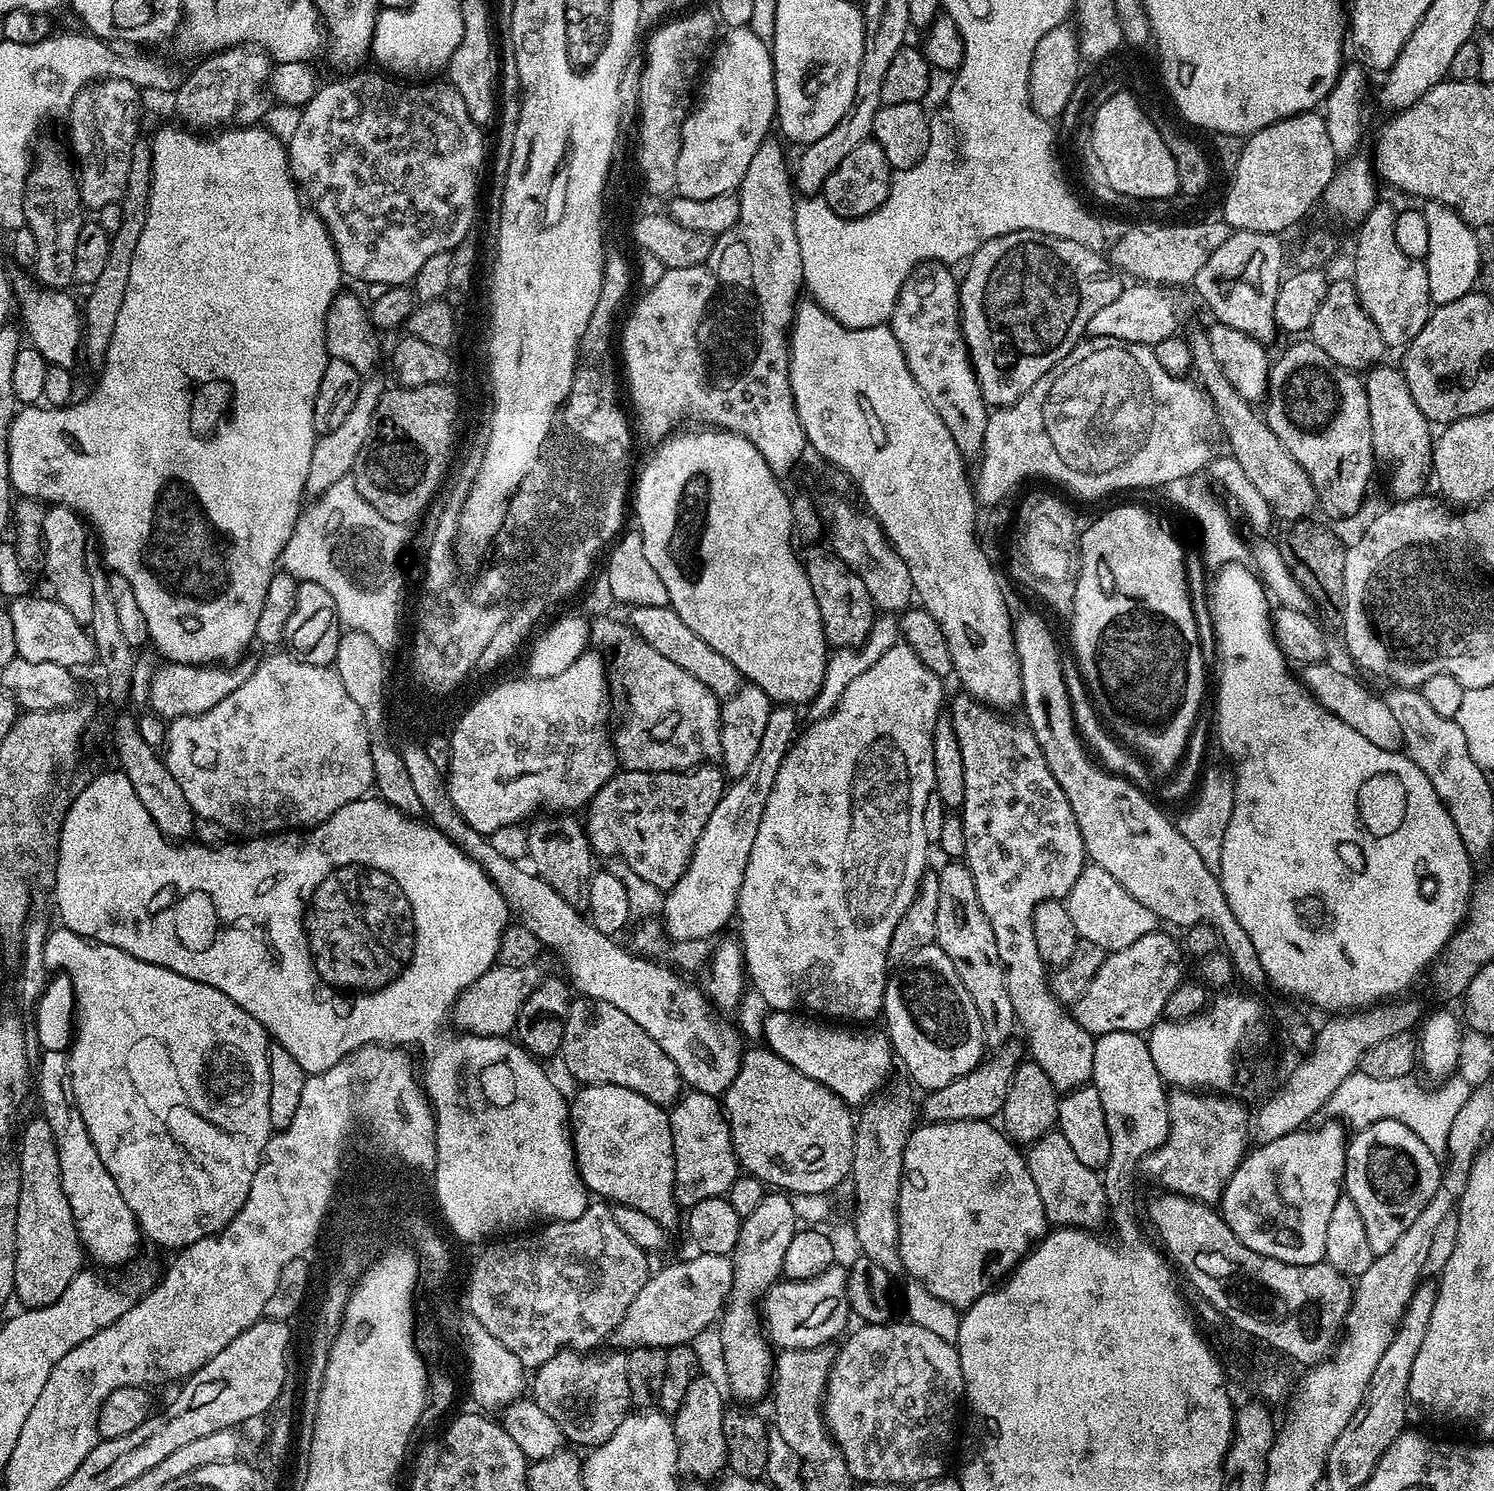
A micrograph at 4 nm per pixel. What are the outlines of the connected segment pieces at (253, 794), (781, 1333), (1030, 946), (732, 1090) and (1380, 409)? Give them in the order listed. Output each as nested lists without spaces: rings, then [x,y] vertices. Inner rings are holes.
[[[287,654],[261,659],[254,674],[206,714],[171,721],[162,759],[197,817],[218,822],[225,833],[237,832],[240,838],[315,828],[342,806],[365,799],[373,787],[370,742],[362,710],[342,690],[342,678],[338,678],[335,667],[310,666]]]
[[[830,1267],[818,1278],[781,1279],[772,1285],[762,1301],[762,1327],[777,1349],[822,1348],[831,1345],[831,1340],[849,1327],[848,1268],[840,1267]]]
[[[967,694],[951,697],[950,719],[954,734],[958,734],[958,746],[962,749],[962,766],[966,769],[966,790],[962,817],[965,828],[966,867],[974,878],[978,890],[978,902],[994,930],[994,942],[998,942],[998,958],[1006,974],[1006,986],[1010,990],[1010,1002],[1014,1002],[1014,1014],[1019,1027],[1028,1035],[1028,1048],[1032,1051],[1031,1063],[1042,1066],[1057,1093],[1072,1092],[1085,1087],[1091,1081],[1094,1070],[1094,1048],[1097,1037],[1091,1036],[1072,1017],[1071,1011],[1054,995],[1050,987],[1050,972],[1038,954],[1038,942],[1034,942],[1034,910],[1047,900],[1063,901],[1070,894],[1078,874],[1082,874],[1086,855],[1082,832],[1075,821],[1074,812],[1066,794],[1050,772],[1042,750],[1027,723],[1011,720],[1011,715],[990,708],[981,700]]]
[[[752,1046],[740,1060],[740,1069],[722,1094],[722,1107],[732,1132],[732,1145],[736,1151],[736,1163],[749,1176],[757,1176],[765,1186],[771,1186],[785,1194],[831,1193],[840,1183],[849,1179],[856,1145],[856,1121],[854,1112],[838,1094],[834,1094],[822,1082],[814,1082],[802,1074],[790,1062],[774,1054],[767,1046]]]
[[[1384,367],[1367,369],[1363,377],[1366,402],[1370,406],[1372,453],[1381,465],[1384,463],[1384,468],[1392,479],[1391,499],[1413,500],[1427,489],[1424,488],[1427,484],[1430,484],[1434,428],[1422,414],[1422,410],[1418,410],[1414,398],[1410,398],[1403,371],[1399,367]]]

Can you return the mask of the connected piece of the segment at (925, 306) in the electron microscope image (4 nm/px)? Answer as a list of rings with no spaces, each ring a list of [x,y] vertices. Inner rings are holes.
[[[935,262],[920,265],[902,286],[900,297],[892,311],[890,327],[894,338],[898,338],[898,346],[902,346],[902,354],[906,358],[906,366],[910,366],[910,374],[914,374],[914,382],[918,382],[922,394],[926,394],[930,406],[934,406],[939,418],[953,435],[955,445],[965,461],[976,462],[984,452],[990,408],[982,398],[968,347],[961,334],[959,283],[951,272],[953,271],[947,265]]]

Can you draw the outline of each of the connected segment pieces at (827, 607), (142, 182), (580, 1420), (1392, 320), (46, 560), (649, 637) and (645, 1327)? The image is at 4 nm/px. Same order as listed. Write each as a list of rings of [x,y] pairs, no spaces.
[[[827,547],[816,548],[806,556],[806,567],[810,578],[810,590],[814,590],[814,598],[818,602],[818,614],[822,614],[824,636],[833,649],[859,648],[870,634],[874,626],[878,609],[873,604],[866,586],[838,554]]]
[[[137,139],[130,158],[130,175],[126,177],[126,190],[120,200],[122,222],[110,236],[110,254],[106,254],[106,267],[101,276],[87,289],[88,301],[82,304],[82,356],[88,359],[93,370],[104,367],[106,350],[110,350],[110,338],[114,334],[114,322],[118,322],[118,310],[122,310],[122,298],[126,298],[126,282],[130,282],[130,258],[138,247],[138,237],[146,227],[146,214],[150,202],[152,181],[152,146],[147,139]]]
[[[565,1350],[554,1354],[542,1366],[535,1369],[530,1380],[530,1396],[545,1414],[550,1414],[562,1430],[565,1441],[581,1444],[584,1450],[606,1442],[614,1430],[628,1416],[632,1399],[630,1382],[626,1382],[627,1355],[612,1350],[609,1356],[599,1360],[596,1354],[585,1354],[580,1350]]]
[[[1377,202],[1364,219],[1359,221],[1356,232],[1356,249],[1352,252],[1352,273],[1350,279],[1356,286],[1356,293],[1374,326],[1378,326],[1378,334],[1382,334],[1385,345],[1400,344],[1406,346],[1426,326],[1430,305],[1433,303],[1430,298],[1430,278],[1428,271],[1424,268],[1424,260],[1406,258],[1402,254],[1402,249],[1398,246],[1398,241],[1394,239],[1394,218],[1397,209],[1391,208],[1384,202]]]
[[[52,506],[44,513],[42,530],[42,565],[52,587],[51,595],[59,604],[66,606],[66,610],[70,610],[79,624],[87,626],[94,614],[94,586],[90,586],[90,574],[86,570],[86,554],[90,551],[89,529],[80,513],[73,508]]]
[[[642,606],[631,609],[630,615],[632,615],[631,627],[641,640],[654,646],[654,650],[658,650],[662,658],[670,658],[674,666],[682,666],[686,674],[694,674],[694,678],[698,678],[698,682],[705,684],[715,696],[727,698],[742,687],[742,677],[738,669],[726,658],[722,658],[718,650],[706,646],[706,642],[702,642],[702,638],[698,638],[694,630],[690,630],[686,622],[682,622],[682,618],[678,618],[678,614],[672,607]]]
[[[700,1252],[689,1260],[668,1264],[649,1275],[648,1280],[638,1290],[630,1310],[618,1322],[612,1332],[611,1343],[617,1349],[663,1348],[665,1350],[679,1344],[692,1344],[695,1336],[700,1336],[708,1327],[717,1323],[723,1313],[728,1295],[732,1289],[732,1258],[722,1254]]]

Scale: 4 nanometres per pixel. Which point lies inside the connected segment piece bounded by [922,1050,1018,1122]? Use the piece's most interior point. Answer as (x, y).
(980, 1094)

